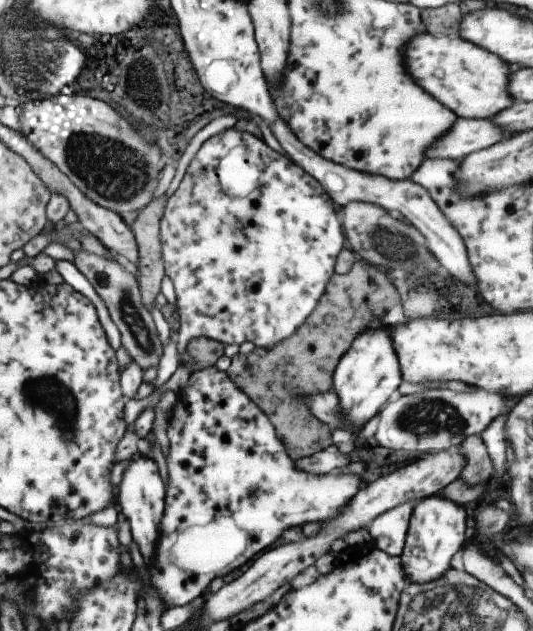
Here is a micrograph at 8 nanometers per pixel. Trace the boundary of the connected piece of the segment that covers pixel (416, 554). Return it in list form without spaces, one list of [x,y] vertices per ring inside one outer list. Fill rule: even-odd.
[[[440,494],[421,499],[413,508],[404,548],[399,552],[407,582],[430,585],[451,570],[451,559],[467,543],[466,527],[470,524],[469,512],[461,504],[445,499]]]

